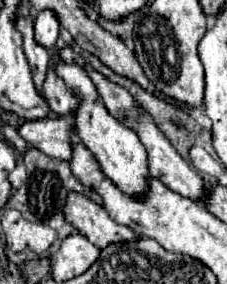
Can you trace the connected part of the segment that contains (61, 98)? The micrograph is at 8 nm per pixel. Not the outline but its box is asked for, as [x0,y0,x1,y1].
[44,68,80,116]

